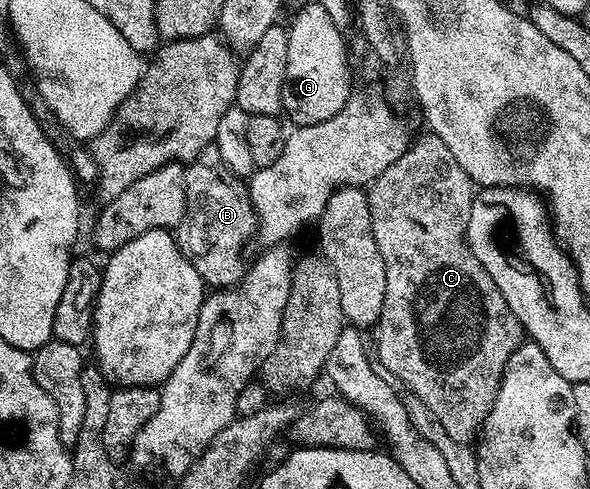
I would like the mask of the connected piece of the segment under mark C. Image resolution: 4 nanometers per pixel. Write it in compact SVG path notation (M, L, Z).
M425 134L425 136L418 137L417 140L415 137L409 143L408 149L393 164L386 166L386 170L382 170L382 174L372 181L367 189L367 194L370 202L372 237L378 246L378 254L382 254L382 266L386 266L386 302L382 302L380 323L374 329L374 335L376 335L375 359L389 377L397 376L409 388L407 391L411 395L426 402L426 410L430 410L430 414L434 414L434 418L442 424L446 434L450 434L450 438L455 438L463 444L475 441L484 424L484 419L488 417L494 406L494 398L500 392L500 380L504 377L506 362L510 358L510 354L514 354L516 347L525 343L526 333L524 327L518 322L514 310L510 310L506 298L502 298L502 290L498 290L498 286L494 286L494 278L490 278L490 274L486 274L486 266L482 266L482 262L478 262L478 258L474 258L468 245L468 219L474 195L472 179L468 177L466 170L462 170L462 166L458 166L458 158L454 158L454 154L450 154L450 149L446 147L446 142L442 142L442 138Z

